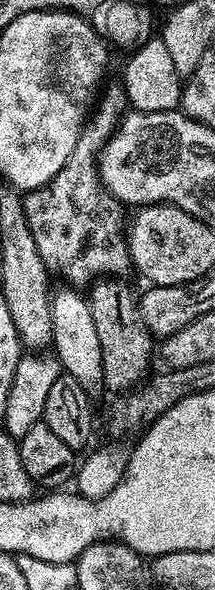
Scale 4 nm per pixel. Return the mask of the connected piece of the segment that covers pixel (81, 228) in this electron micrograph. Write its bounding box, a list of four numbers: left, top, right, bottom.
[21,84,132,288]

